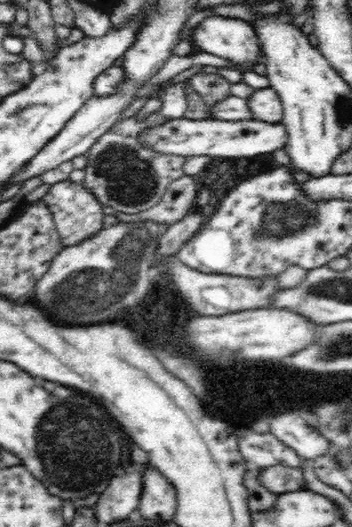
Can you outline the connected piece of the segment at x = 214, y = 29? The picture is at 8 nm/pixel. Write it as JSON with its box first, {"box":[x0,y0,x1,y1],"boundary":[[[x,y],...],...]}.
{"box":[193,17,262,67],"boundary":[[[206,17],[194,27],[193,41],[199,51],[206,51],[247,67],[262,61],[260,39],[253,25],[240,18]]]}

